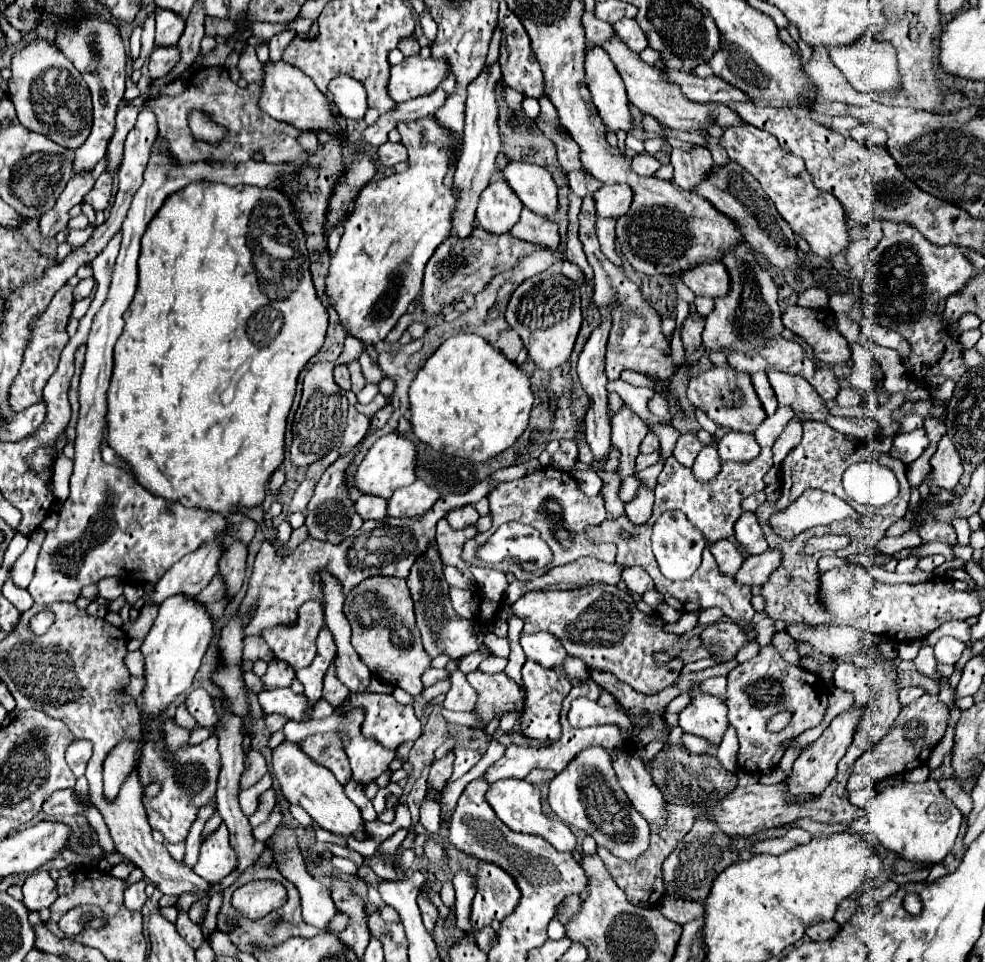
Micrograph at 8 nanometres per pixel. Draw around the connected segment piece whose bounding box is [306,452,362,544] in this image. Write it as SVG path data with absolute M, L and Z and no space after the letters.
M354 452L348 454L348 456L340 456L334 464L330 464L326 468L320 482L316 484L316 494L310 500L308 512L306 512L306 528L310 532L310 538L318 538L318 540L338 544L362 526L362 518L354 510L354 502L348 498L348 486L344 482L344 468L352 460L352 456L354 456Z

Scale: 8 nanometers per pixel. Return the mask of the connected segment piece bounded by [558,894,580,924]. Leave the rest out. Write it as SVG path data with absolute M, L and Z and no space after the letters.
M572 894L572 896L564 898L562 906L564 906L564 908L562 908L562 914L558 916L558 920L564 924L564 922L568 922L570 914L576 914L576 912L578 912L578 906L580 906L580 898L576 898L576 894Z

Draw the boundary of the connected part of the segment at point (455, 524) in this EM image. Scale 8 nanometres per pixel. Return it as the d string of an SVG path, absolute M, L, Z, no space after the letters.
M464 506L464 508L452 510L452 512L446 516L446 520L448 520L448 524L450 524L454 530L462 530L462 528L466 528L466 526L476 524L478 512L474 510L474 506Z

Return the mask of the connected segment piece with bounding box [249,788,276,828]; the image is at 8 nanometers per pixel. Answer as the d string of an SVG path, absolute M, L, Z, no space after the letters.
M270 788L260 796L256 812L249 818L252 828L266 821L270 817L275 805L276 794L273 788Z

